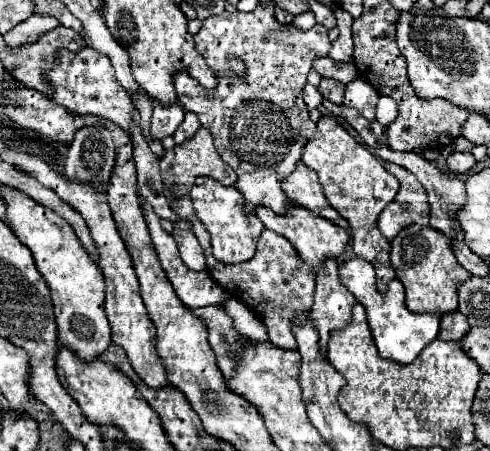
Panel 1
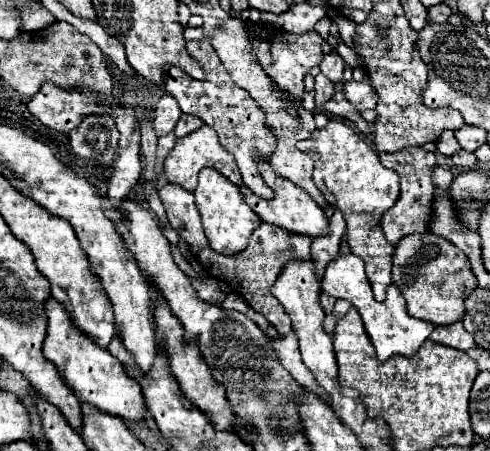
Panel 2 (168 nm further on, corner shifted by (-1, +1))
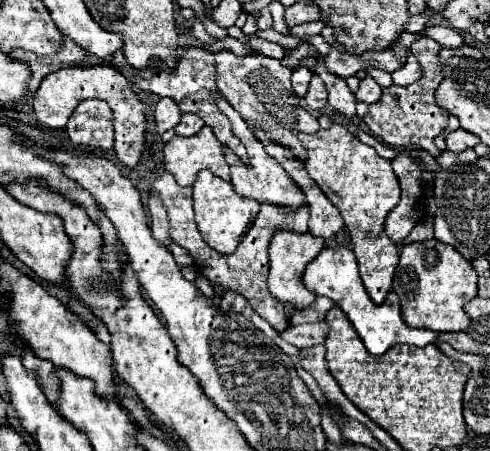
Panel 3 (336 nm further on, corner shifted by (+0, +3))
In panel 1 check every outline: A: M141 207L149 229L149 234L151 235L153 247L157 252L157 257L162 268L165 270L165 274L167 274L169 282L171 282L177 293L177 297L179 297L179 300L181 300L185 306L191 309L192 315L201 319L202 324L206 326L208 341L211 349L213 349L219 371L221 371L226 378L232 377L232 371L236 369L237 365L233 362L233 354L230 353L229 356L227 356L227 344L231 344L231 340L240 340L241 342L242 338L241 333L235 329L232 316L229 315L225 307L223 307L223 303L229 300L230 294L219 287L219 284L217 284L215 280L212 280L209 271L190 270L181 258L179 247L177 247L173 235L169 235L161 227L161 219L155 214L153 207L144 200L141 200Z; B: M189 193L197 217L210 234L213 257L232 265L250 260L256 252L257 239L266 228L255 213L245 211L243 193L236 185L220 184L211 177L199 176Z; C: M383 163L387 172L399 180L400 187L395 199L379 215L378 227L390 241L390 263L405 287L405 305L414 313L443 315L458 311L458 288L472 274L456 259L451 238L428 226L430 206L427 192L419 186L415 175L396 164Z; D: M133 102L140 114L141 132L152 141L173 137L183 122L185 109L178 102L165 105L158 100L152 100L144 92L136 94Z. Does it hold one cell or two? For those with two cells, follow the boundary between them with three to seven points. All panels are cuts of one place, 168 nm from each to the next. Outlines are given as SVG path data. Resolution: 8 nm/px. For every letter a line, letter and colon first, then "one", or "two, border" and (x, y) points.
A: two, border (222, 305), (207, 304), (191, 309)
B: one
C: two, border (427, 225), (411, 224), (390, 241)
D: two, border (153, 100), (151, 103), (152, 114), (149, 118), (149, 131), (157, 139)

